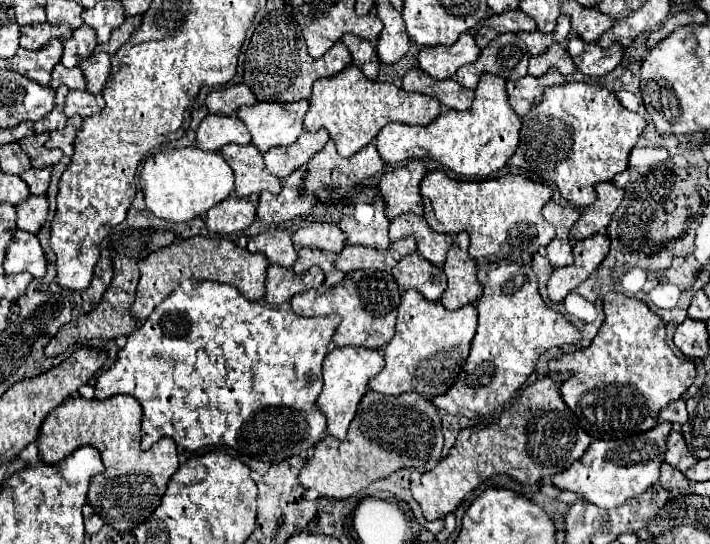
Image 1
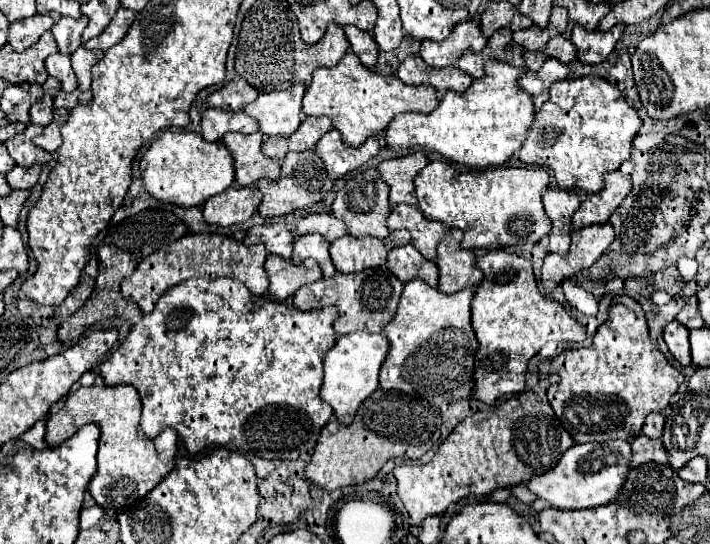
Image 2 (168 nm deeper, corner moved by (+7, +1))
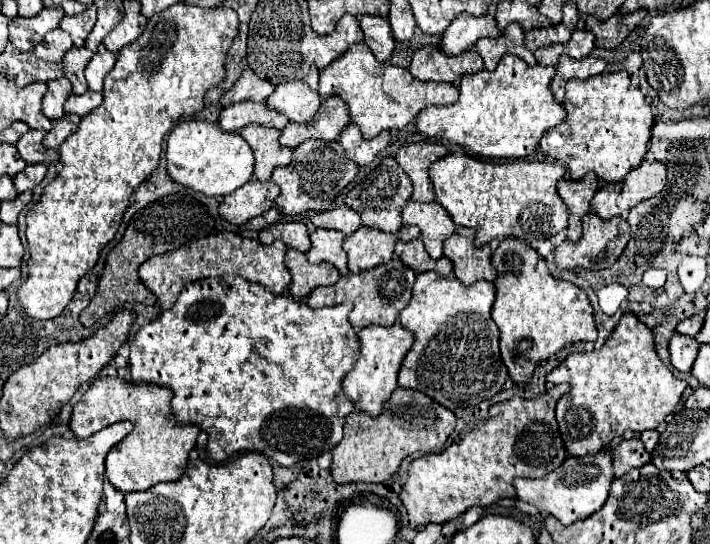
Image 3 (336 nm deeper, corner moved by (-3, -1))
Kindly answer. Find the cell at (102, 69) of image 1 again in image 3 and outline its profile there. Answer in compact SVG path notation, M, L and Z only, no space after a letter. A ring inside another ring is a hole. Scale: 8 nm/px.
M99 45L99 51L93 55L93 59L89 61L89 65L85 69L85 77L87 77L91 91L103 89L103 79L113 69L115 61L117 61L117 57L111 51L107 51L103 45Z

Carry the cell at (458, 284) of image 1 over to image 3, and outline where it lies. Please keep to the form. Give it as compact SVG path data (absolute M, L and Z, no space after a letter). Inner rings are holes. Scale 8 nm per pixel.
M457 227L455 233L445 241L445 257L451 259L455 277L463 281L463 285L473 285L481 279L495 281L497 271L491 265L491 247L475 247L473 237L473 229Z

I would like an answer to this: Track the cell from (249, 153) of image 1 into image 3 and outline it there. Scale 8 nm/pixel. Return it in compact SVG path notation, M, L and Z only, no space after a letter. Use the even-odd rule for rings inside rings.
M251 123L239 131L239 135L251 145L255 153L255 179L267 181L275 167L291 163L291 149L279 145L279 129L269 125Z

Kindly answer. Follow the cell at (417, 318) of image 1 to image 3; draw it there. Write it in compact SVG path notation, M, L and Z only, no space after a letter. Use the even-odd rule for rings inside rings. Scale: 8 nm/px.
M433 271L417 275L413 297L399 315L401 325L415 333L415 343L399 371L399 387L421 391L439 405L451 409L455 415L459 415L467 407L475 407L481 401L487 401L493 395L497 395L509 381L509 373L499 353L499 329L491 319L493 303L495 283L491 281L479 281L471 287L465 287L457 277L441 277Z

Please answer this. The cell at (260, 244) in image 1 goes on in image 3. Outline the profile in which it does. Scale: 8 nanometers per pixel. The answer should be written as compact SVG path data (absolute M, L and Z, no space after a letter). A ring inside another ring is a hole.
M291 221L291 223L273 223L269 227L265 227L259 233L259 241L261 243L273 243L275 239L281 239L287 247L299 249L303 253L309 251L311 241L309 241L309 231L305 227L305 223L299 221Z

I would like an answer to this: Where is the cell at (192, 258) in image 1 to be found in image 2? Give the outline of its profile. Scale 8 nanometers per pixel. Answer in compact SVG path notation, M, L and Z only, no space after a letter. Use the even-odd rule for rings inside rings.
M189 233L189 235L183 235L181 239L177 239L175 243L147 255L137 265L135 273L121 283L121 295L125 301L137 303L143 313L153 311L153 307L163 291L167 291L175 283L181 283L189 277L213 277L213 279L215 277L231 277L231 279L245 283L245 287L249 287L249 291L253 291L253 295L265 295L267 287L269 287L269 279L263 269L265 257L267 257L267 251L261 243L245 247L243 243L239 243L231 237L219 235L219 233L195 233L195 235Z

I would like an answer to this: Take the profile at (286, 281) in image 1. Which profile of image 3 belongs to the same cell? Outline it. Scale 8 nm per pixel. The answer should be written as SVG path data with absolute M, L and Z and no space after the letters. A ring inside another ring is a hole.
M289 249L285 255L285 263L291 269L291 295L295 299L305 299L315 287L333 285L339 281L339 271L331 263L311 265L305 253L297 249Z

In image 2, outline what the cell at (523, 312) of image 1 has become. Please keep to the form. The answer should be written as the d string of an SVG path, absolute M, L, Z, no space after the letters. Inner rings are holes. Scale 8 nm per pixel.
M489 251L477 259L477 267L483 271L485 279L471 301L471 325L479 341L471 399L493 405L501 395L525 389L527 363L545 343L581 343L585 341L585 329L563 305L539 293L529 259L515 253Z

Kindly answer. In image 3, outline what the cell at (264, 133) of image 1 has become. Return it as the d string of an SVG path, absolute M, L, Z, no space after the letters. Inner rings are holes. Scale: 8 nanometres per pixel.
M311 67L311 71L293 83L277 85L273 95L267 99L267 105L283 115L289 117L289 121L295 123L307 123L317 113L321 105L321 97L317 91L317 79L319 71Z

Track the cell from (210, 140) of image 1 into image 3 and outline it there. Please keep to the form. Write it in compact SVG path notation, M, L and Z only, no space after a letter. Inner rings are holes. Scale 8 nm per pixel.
M255 101L235 103L221 111L219 125L225 131L239 131L249 123L261 123L261 125L271 125L275 129L283 129L289 121L287 117L283 117L283 113L275 113L273 109L267 109L265 103L255 103Z

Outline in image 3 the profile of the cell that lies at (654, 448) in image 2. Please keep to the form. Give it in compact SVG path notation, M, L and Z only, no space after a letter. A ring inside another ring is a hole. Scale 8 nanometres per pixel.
M629 439L621 441L617 447L611 449L611 459L615 465L615 477L621 477L629 469L649 463L651 455L643 449L643 443L639 439Z

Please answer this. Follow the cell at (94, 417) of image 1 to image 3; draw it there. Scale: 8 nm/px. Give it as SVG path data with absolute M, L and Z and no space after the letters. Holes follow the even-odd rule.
M121 377L95 379L75 403L71 431L75 437L89 437L119 419L131 419L135 429L107 455L107 479L123 493L145 491L161 481L177 481L187 469L189 451L195 447L201 429L197 425L177 425L171 411L171 389L155 383L129 383Z

